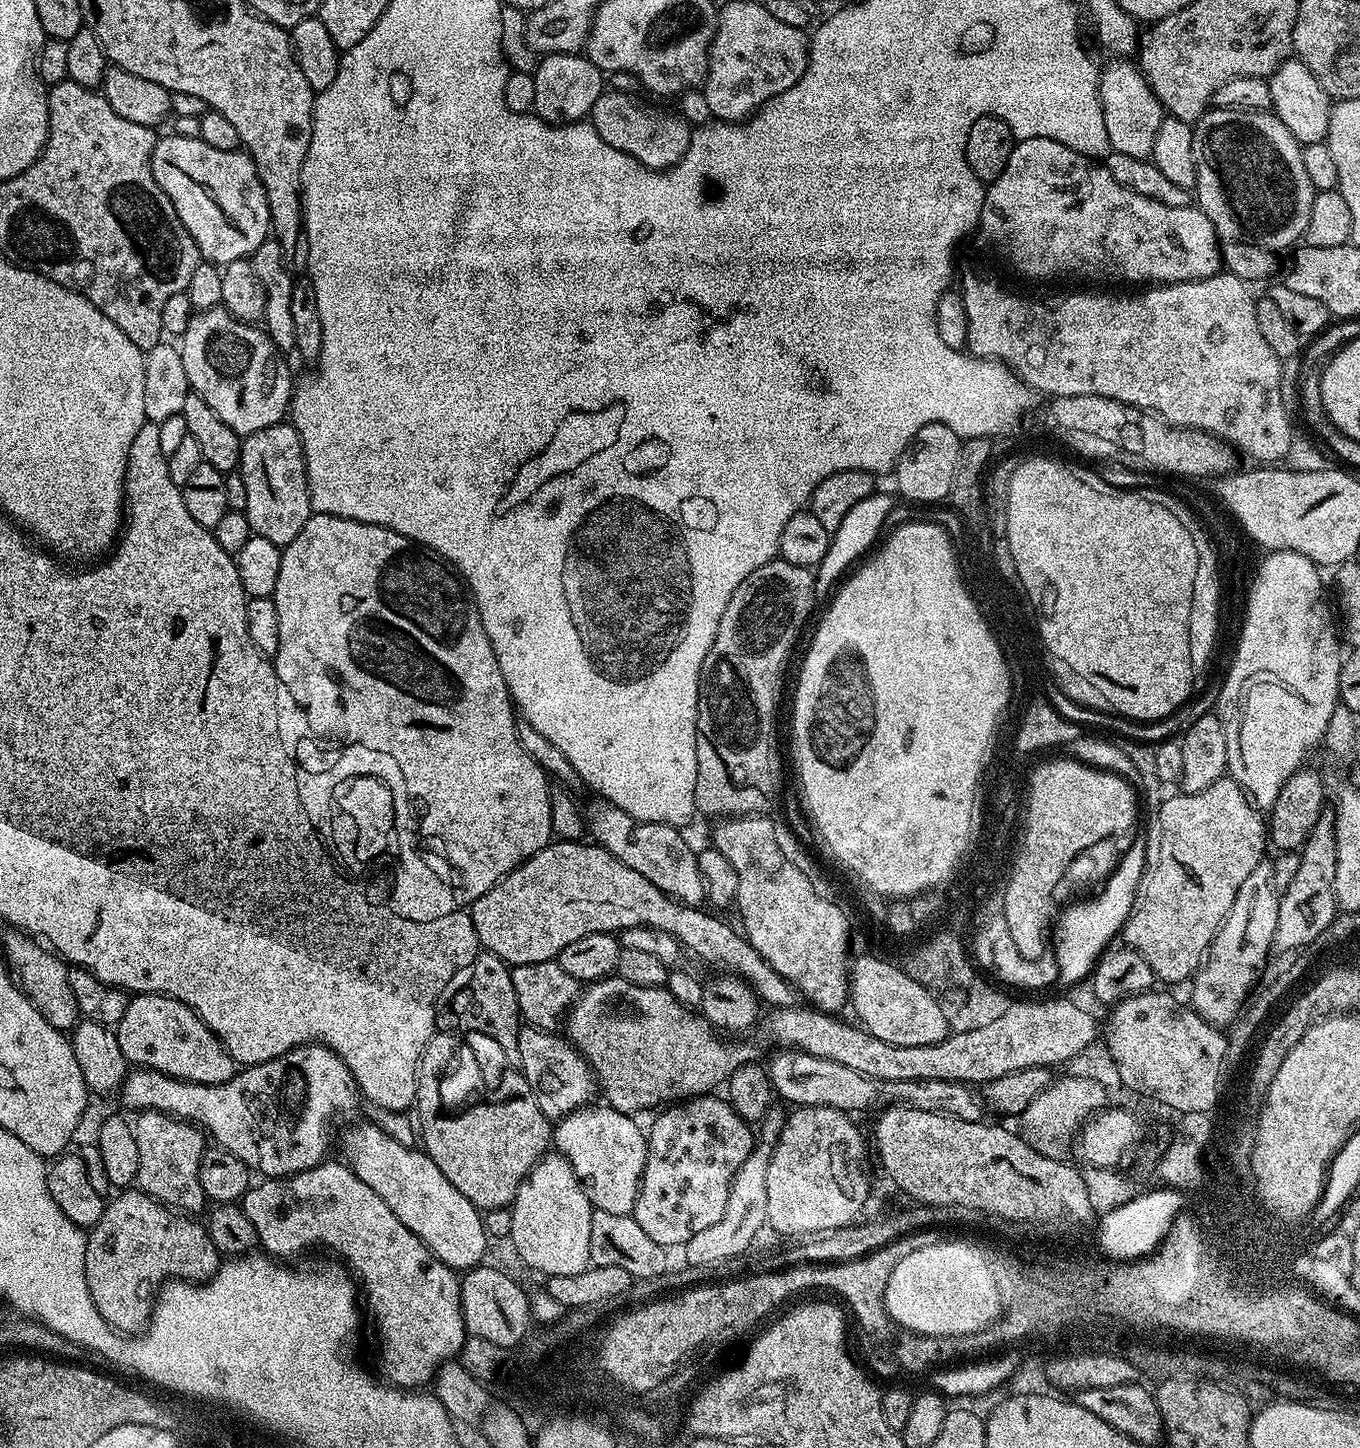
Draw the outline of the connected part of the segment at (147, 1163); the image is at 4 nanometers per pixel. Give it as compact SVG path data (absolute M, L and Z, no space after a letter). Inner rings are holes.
M141 1112L135 1117L134 1131L138 1142L138 1174L136 1184L139 1191L152 1196L160 1203L181 1214L196 1214L206 1205L206 1197L202 1186L199 1185L199 1162L206 1149L206 1136L197 1125L178 1120L175 1116L169 1116L167 1112Z

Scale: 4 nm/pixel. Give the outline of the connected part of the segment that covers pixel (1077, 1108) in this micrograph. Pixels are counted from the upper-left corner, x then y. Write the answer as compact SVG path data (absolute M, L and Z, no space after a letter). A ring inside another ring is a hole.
M1069 1074L1063 1077L1055 1079L1051 1086L1034 1098L1018 1120L1018 1124L1022 1126L1020 1135L1027 1144L1046 1157L1055 1159L1063 1159L1067 1150L1069 1153L1075 1134L1083 1123L1101 1111L1108 1102L1106 1101L1108 1090L1100 1082Z

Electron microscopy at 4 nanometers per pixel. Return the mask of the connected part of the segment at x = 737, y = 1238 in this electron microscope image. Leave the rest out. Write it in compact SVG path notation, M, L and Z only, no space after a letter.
M773 1106L768 1109L768 1113L758 1121L758 1139L752 1145L752 1153L738 1166L738 1170L732 1179L730 1194L727 1198L726 1210L714 1226L702 1230L702 1234L694 1234L682 1246L685 1261L694 1266L706 1266L706 1262L714 1262L723 1265L724 1260L732 1260L735 1256L740 1256L756 1240L756 1235L760 1231L765 1231L768 1223L766 1214L766 1170L770 1170L770 1158L772 1148L778 1142L782 1134L782 1126L786 1119L785 1109Z

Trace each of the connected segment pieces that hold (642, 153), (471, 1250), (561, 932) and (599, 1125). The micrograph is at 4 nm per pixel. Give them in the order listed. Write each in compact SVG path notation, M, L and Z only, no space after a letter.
M611 90L601 92L598 102L594 102L590 113L590 123L598 134L602 134L602 142L606 142L614 150L622 150L630 154L642 166L650 170L672 168L686 154L692 141L693 125L683 116L668 112L659 112L656 108L647 108L639 104L636 96L618 94Z
M364 1124L361 1128L352 1128L344 1136L344 1156L349 1168L354 1174L358 1174L358 1178L362 1178L362 1182L366 1182L366 1186L370 1186L370 1190L374 1190L374 1194L378 1194L378 1198L382 1198L386 1202L386 1206L390 1206L390 1210L394 1210L394 1214L398 1214L398 1218L408 1227L414 1235L423 1242L423 1244L442 1261L447 1268L453 1270L467 1270L476 1267L484 1258L486 1250L486 1242L489 1238L487 1230L484 1228L484 1217L481 1209L473 1206L470 1198L462 1198L462 1194L458 1194L458 1190L454 1190L454 1186L450 1186L450 1178L446 1178L446 1174L442 1174L442 1170L438 1170L438 1166L434 1166L434 1162L428 1157L428 1153L419 1147L407 1148L404 1144L399 1144L394 1137L388 1132L383 1132L376 1124Z
M560 840L549 842L541 852L534 854L526 863L520 864L501 878L493 888L486 890L482 898L471 904L470 915L481 949L493 952L509 966L555 960L559 952L570 946L570 942L586 938L586 934L619 934L634 926L666 930L666 934L676 937L698 959L705 960L708 964L718 964L740 977L765 1005L772 1004L773 1009L793 1007L798 1000L796 989L786 983L782 974L778 974L778 970L774 970L774 966L770 966L770 962L766 962L766 958L762 958L762 954L758 954L758 950L754 950L754 946L750 946L748 939L737 929L736 933L726 921L719 920L718 917L703 912L704 910L700 906L685 906L679 900L667 896L662 890L658 890L658 886L654 886L654 882L650 882L650 878L642 878L638 870L630 870L626 862L618 862L614 854L595 842Z
M607 1106L592 1107L575 1108L555 1121L551 1143L555 1151L570 1162L593 1209L631 1216L646 1166L648 1138L645 1129L640 1129L629 1113Z

